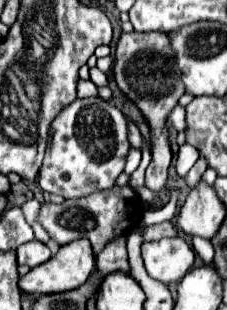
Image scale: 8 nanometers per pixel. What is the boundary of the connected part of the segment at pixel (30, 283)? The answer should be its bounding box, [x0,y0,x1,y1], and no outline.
[19,238,95,294]

